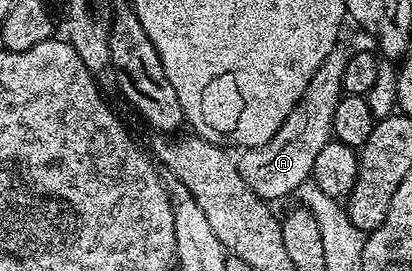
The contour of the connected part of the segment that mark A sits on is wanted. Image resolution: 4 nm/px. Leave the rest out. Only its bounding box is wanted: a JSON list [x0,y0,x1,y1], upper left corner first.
[236,47,350,203]

